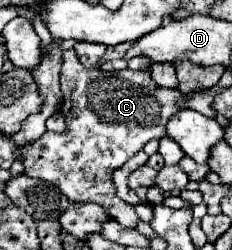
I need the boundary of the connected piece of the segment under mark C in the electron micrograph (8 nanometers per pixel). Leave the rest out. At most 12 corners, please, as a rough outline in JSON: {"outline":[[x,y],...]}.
{"outline":[[150,69],[60,71],[66,133],[24,153],[30,177],[98,203],[124,227],[110,173],[196,93]]}

